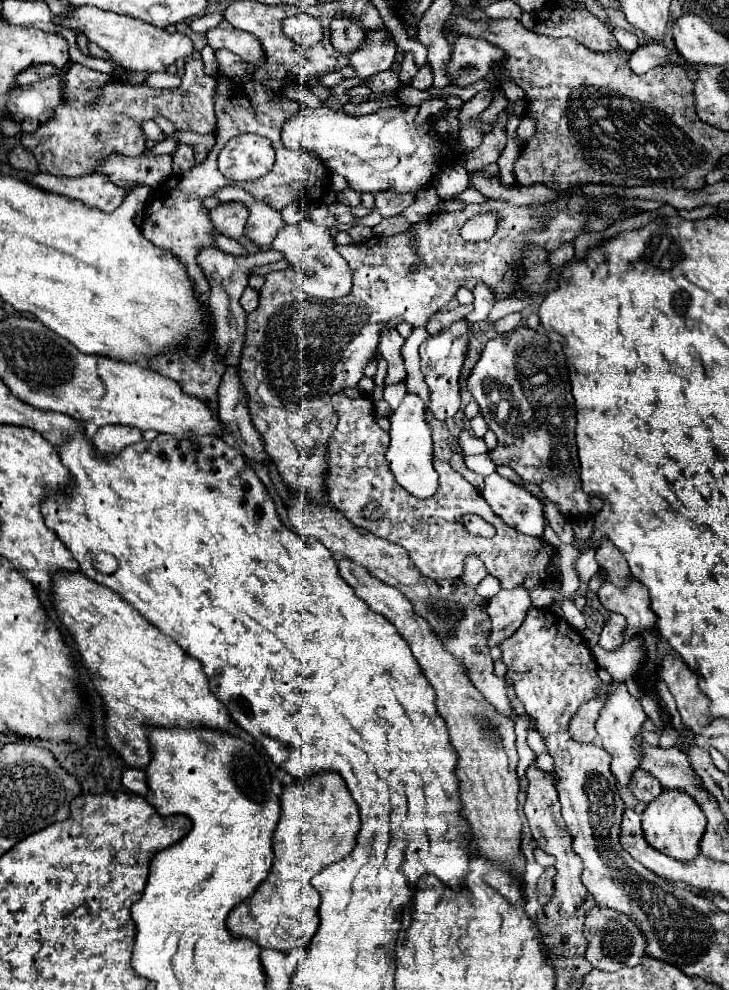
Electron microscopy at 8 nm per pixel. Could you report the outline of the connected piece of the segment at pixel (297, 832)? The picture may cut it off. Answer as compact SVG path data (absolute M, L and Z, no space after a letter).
M321 772L317 776L311 776L309 780L294 780L295 778L291 786L283 786L281 792L281 820L273 834L273 868L269 876L263 880L263 884L255 890L253 898L241 902L229 914L227 920L227 928L229 932L233 932L233 938L249 938L257 942L261 948L279 950L285 954L295 948L309 948L319 926L319 894L311 886L311 878L319 874L327 864L343 860L349 854L349 850L355 848L359 832L359 808L353 802L341 776L337 776L335 772Z

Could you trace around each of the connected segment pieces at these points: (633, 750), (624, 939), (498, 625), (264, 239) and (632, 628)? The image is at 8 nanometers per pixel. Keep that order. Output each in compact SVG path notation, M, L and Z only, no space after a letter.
M615 682L603 710L601 716L597 720L597 736L599 736L599 744L611 754L611 772L615 774L615 778L619 780L621 786L627 786L627 782L631 780L631 774L639 768L639 760L641 760L641 750L639 750L639 742L635 740L635 736L641 732L641 724L647 720L643 706L637 698L633 698L627 690L625 682Z
M591 908L585 914L585 940L587 940L587 952L585 958L597 968L597 970L621 970L625 966L637 966L641 958L645 956L645 934L641 928L623 912L617 912L613 908Z
M525 588L501 590L489 600L487 606L487 612L491 616L491 634L487 640L489 648L499 646L503 640L513 636L513 632L517 632L529 606L531 598L529 592L525 592Z
M239 186L221 188L221 192L217 192L217 198L223 202L239 200L247 206L249 218L247 218L247 228L245 228L247 232L245 234L257 246L269 246L275 240L277 232L285 226L285 220L279 210L255 200L249 192L245 192Z
M631 578L625 588L619 588L605 580L597 596L603 608L609 612L619 612L627 618L629 628L625 630L625 640L637 636L645 628L655 626L655 616L649 612L649 592L645 592L645 586L641 586L637 580Z

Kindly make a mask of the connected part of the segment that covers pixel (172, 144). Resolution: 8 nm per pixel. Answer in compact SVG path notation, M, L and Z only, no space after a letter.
M167 138L164 141L155 144L151 149L146 148L143 155L159 155L159 154L172 154L177 149L178 142L173 138Z

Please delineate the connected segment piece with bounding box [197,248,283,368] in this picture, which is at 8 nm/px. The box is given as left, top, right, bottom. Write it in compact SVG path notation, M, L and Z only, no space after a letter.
M205 248L201 250L201 256L197 256L197 260L201 260L201 268L205 272L205 276L211 282L211 296L209 296L209 310L213 314L215 320L215 342L217 342L217 360L223 362L227 368L229 366L239 366L241 362L241 352L245 346L245 310L239 304L239 298L243 294L243 290L247 288L247 278L249 278L249 270L253 266L261 266L273 260L281 260L283 256L279 252L273 250L259 250L257 254L251 256L231 256L225 254L219 248Z

